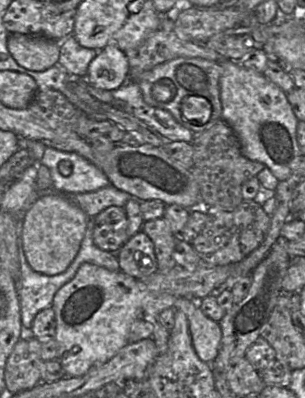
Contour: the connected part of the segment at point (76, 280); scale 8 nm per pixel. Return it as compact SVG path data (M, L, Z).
M81 264L74 278L56 292L52 308L56 318L55 340L61 348L59 362L66 377L83 376L93 367L107 363L129 343L130 327L136 319L143 319L144 314L159 315L167 308L185 313L193 348L202 361L211 364L220 350L220 325L201 311L197 300L165 292L153 293L121 270Z

